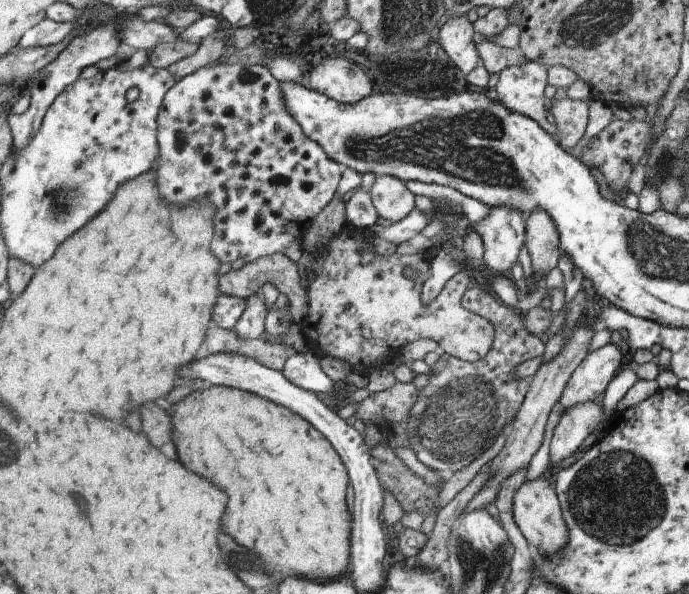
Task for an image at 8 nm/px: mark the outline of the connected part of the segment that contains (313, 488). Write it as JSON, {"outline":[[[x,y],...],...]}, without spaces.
{"outline":[[[209,386],[207,390],[199,390],[191,396],[187,396],[185,400],[177,402],[175,406],[171,406],[169,410],[171,418],[175,420],[173,428],[175,428],[175,446],[179,452],[181,462],[187,468],[193,468],[193,472],[203,474],[205,478],[213,480],[215,484],[221,484],[221,488],[225,488],[225,492],[229,492],[229,512],[225,512],[225,532],[231,534],[241,546],[247,546],[249,550],[259,552],[259,556],[265,562],[265,568],[275,574],[275,576],[305,576],[305,578],[331,578],[331,576],[339,576],[343,572],[347,572],[347,566],[351,566],[349,558],[351,558],[351,514],[349,514],[349,506],[347,506],[347,484],[351,484],[351,474],[349,468],[343,460],[343,456],[337,452],[337,448],[333,446],[333,442],[305,416],[297,414],[295,410],[277,404],[275,400],[263,398],[259,394],[241,390],[241,388],[229,388],[229,386]]]}

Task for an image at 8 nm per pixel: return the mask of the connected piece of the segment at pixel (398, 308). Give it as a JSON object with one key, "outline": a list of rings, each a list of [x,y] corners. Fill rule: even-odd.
{"outline":[[[349,224],[349,226],[345,226],[345,230],[341,234],[337,234],[331,240],[325,254],[319,258],[319,262],[315,262],[315,268],[317,268],[315,280],[309,284],[309,298],[311,298],[309,316],[301,324],[309,342],[317,344],[325,356],[345,360],[345,362],[349,362],[349,366],[353,366],[355,372],[365,374],[365,376],[369,370],[383,368],[383,364],[389,364],[389,362],[397,364],[401,348],[405,348],[407,344],[419,342],[419,340],[437,340],[441,344],[443,352],[447,352],[449,356],[455,356],[459,360],[465,360],[465,362],[477,362],[479,358],[483,358],[495,344],[495,328],[487,318],[481,318],[481,316],[469,312],[461,304],[461,300],[463,300],[461,294],[465,294],[465,290],[469,286],[469,276],[465,274],[465,270],[459,270],[459,274],[451,278],[451,282],[439,294],[439,298],[431,306],[425,306],[423,286],[433,276],[433,264],[431,264],[429,254],[417,254],[417,256],[393,254],[387,258],[377,256],[375,262],[363,264],[363,250],[367,248],[367,244],[371,244],[371,234],[373,234],[373,230],[357,230]],[[407,266],[411,266],[419,272],[417,280],[405,278],[403,270]]]}

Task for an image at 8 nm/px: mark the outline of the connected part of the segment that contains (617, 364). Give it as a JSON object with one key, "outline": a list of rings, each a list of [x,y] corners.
{"outline":[[[605,344],[599,350],[581,360],[581,364],[571,372],[567,386],[559,398],[563,412],[573,408],[575,404],[597,402],[601,394],[607,390],[609,382],[615,378],[615,370],[621,368],[621,350],[615,344]]]}

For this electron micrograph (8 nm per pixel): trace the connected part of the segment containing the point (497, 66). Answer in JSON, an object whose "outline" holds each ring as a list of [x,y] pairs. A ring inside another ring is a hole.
{"outline":[[[477,32],[473,36],[473,40],[475,40],[477,50],[481,52],[481,62],[489,70],[489,74],[499,74],[501,70],[505,70],[509,66],[517,66],[517,64],[521,64],[525,60],[523,54],[517,54],[515,50],[499,48],[499,46],[487,42],[485,36],[481,36]]]}

